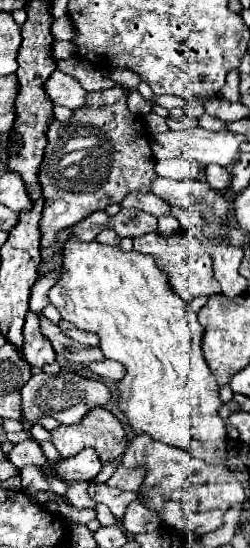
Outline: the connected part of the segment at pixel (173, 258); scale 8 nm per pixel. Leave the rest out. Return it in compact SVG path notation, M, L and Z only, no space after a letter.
M177 231L169 237L163 237L159 233L147 233L147 235L133 239L133 249L137 253L147 253L147 255L155 257L155 263L167 275L169 287L183 301L193 301L195 297L201 297L201 295L205 295L205 297L217 295L221 291L219 283L213 277L213 257L205 251L201 241L197 237L193 237L191 233Z

